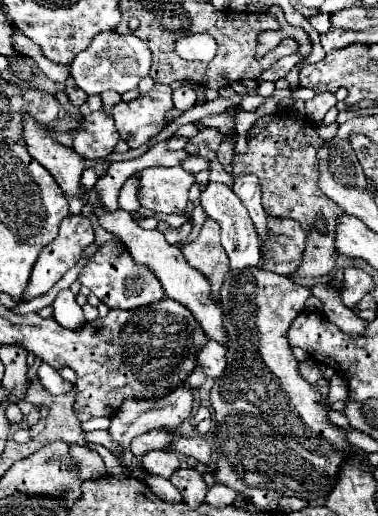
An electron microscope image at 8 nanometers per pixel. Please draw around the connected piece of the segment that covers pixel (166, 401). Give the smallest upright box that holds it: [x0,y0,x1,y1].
[108,387,192,479]

